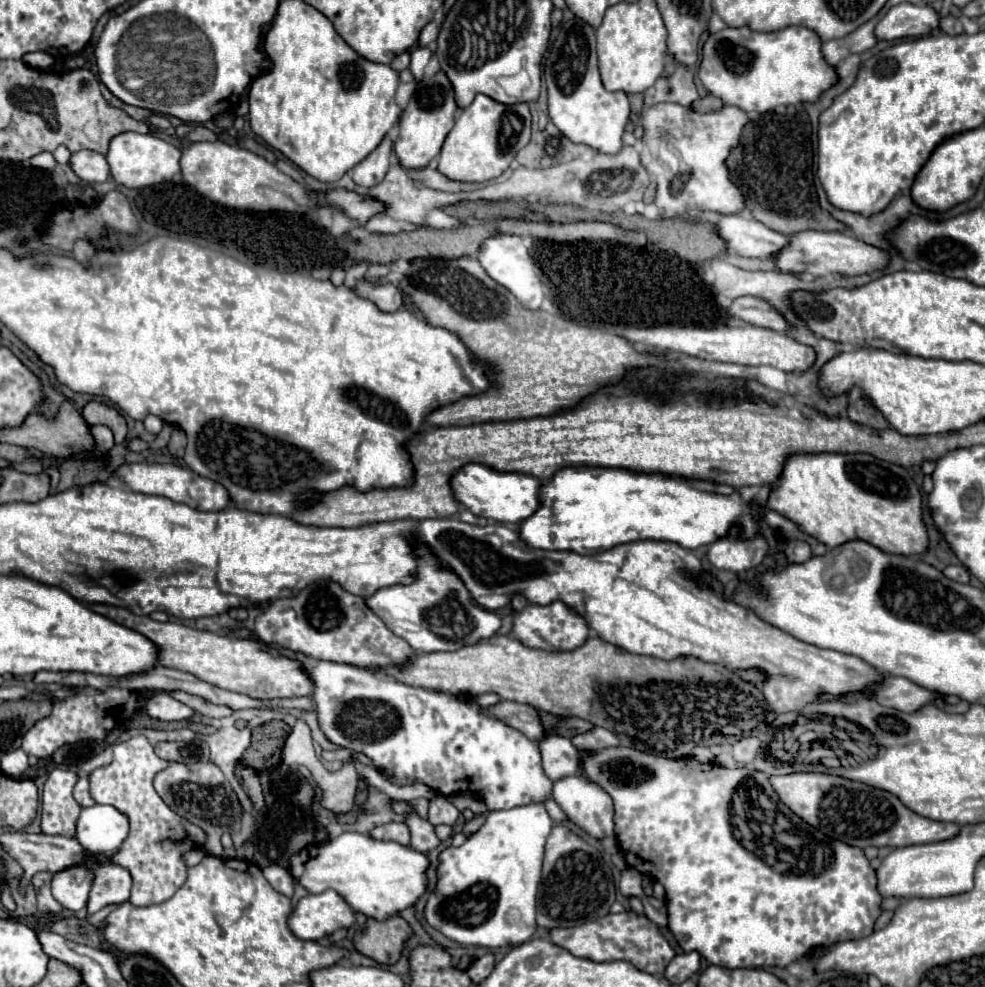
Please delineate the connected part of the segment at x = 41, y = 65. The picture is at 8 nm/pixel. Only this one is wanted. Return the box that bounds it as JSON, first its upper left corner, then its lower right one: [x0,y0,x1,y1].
[23,51,53,69]

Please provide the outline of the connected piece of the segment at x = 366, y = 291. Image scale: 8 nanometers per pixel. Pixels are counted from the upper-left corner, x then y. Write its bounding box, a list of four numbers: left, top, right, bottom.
[355,279,403,311]

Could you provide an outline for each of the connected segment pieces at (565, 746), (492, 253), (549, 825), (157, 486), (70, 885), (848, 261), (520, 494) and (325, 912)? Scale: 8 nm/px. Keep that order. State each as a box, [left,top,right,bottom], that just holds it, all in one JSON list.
[[537,733,579,781],[477,235,549,309],[425,803,553,947],[115,463,233,511],[51,867,91,911],[777,231,891,277],[451,463,541,525],[289,889,355,941]]

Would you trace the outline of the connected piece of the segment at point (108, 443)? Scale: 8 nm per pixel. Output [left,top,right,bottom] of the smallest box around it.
[91,425,115,453]

